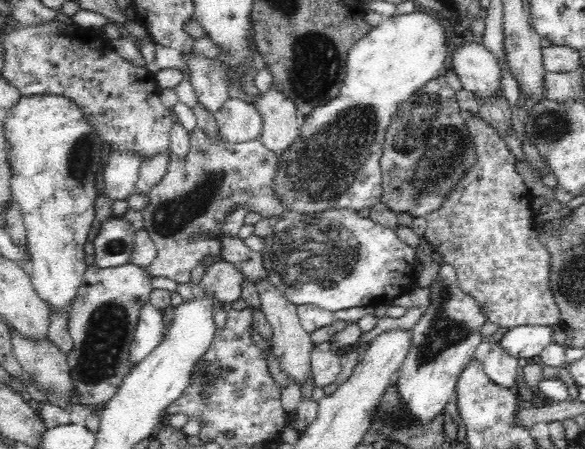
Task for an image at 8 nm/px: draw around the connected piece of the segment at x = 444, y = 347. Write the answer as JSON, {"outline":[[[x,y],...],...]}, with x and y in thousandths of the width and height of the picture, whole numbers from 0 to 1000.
{"outline":[[[757,586],[744,624],[733,635],[735,679],[704,731],[703,768],[675,840],[684,900],[721,949],[761,924],[759,909],[776,884],[791,820],[807,802],[814,771],[824,762],[821,733],[834,710],[821,675],[790,648],[779,599]]]}

